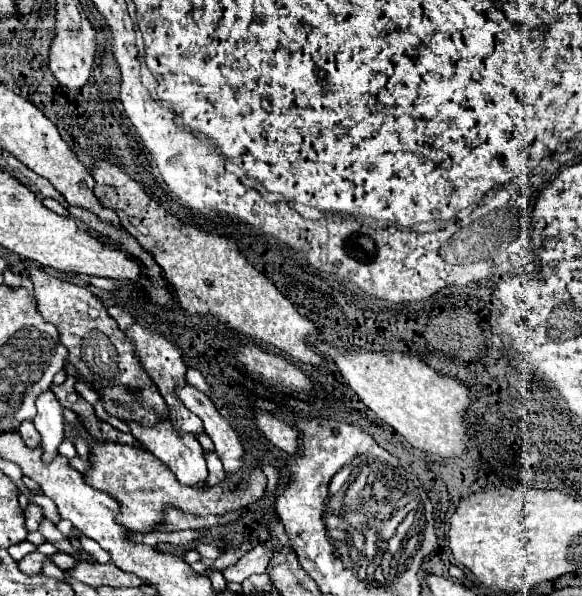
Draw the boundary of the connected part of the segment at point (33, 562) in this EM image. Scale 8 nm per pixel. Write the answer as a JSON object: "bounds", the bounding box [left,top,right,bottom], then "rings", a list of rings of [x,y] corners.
{"bounds":[18,552,46,574],"rings":[[[32,552],[32,554],[28,554],[24,560],[20,560],[18,566],[20,566],[20,570],[22,570],[24,574],[40,574],[44,560],[46,560],[44,554]]]}

